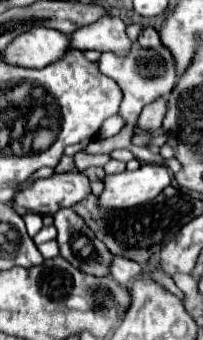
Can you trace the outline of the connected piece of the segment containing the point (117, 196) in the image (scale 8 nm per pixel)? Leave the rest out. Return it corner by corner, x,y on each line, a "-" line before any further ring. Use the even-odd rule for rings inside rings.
143,164
135,172
121,172
105,176
105,190
99,194
99,206
103,208
131,208
153,200
165,186
171,184
169,168
161,164

